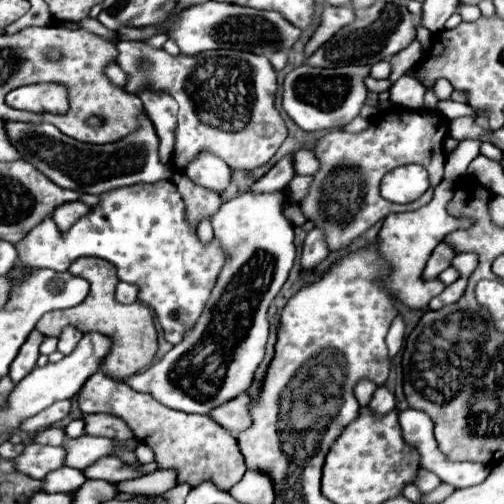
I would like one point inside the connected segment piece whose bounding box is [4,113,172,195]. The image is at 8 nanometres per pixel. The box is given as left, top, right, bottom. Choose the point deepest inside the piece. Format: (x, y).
(82, 167)

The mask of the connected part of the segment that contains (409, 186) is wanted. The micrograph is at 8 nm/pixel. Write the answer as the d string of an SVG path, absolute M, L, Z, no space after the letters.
M404 165L396 167L384 177L380 194L384 199L406 204L417 200L428 187L428 171L424 171L420 165Z

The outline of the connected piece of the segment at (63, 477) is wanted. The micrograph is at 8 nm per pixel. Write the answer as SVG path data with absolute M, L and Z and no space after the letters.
M60 467L56 471L50 471L42 479L42 489L48 493L72 493L84 481L86 481L86 477L82 475L82 471L70 469L70 467Z

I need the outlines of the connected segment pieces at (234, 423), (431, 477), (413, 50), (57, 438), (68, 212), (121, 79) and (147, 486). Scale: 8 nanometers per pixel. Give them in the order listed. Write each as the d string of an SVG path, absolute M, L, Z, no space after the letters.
M244 393L236 397L236 401L228 401L228 405L220 405L220 409L214 409L210 415L230 431L244 431L254 423L250 417L250 404L250 396Z
M423 468L419 471L414 482L415 486L417 486L422 493L428 493L434 490L440 483L441 480L434 473Z
M412 41L406 49L402 49L400 53L396 53L392 59L390 59L390 65L392 65L392 73L388 77L390 83L394 83L398 77L402 77L404 71L412 69L420 59L424 57L424 51L422 51L422 45L418 41Z
M52 425L48 429L38 431L38 443L42 445L62 445L66 441L66 433L62 425Z
M72 201L64 203L62 207L56 207L53 219L60 231L67 231L78 217L84 217L84 213L90 213L90 207L84 205L82 201Z
M112 63L112 65L106 67L106 75L108 75L108 79L110 79L116 87L124 87L124 85L126 85L126 77L124 77L122 69L120 69L116 63Z
M156 469L150 475L116 483L116 487L120 491L118 499L122 499L122 495L126 495L126 493L162 495L164 491L170 491L174 485L178 485L178 473L174 469Z

